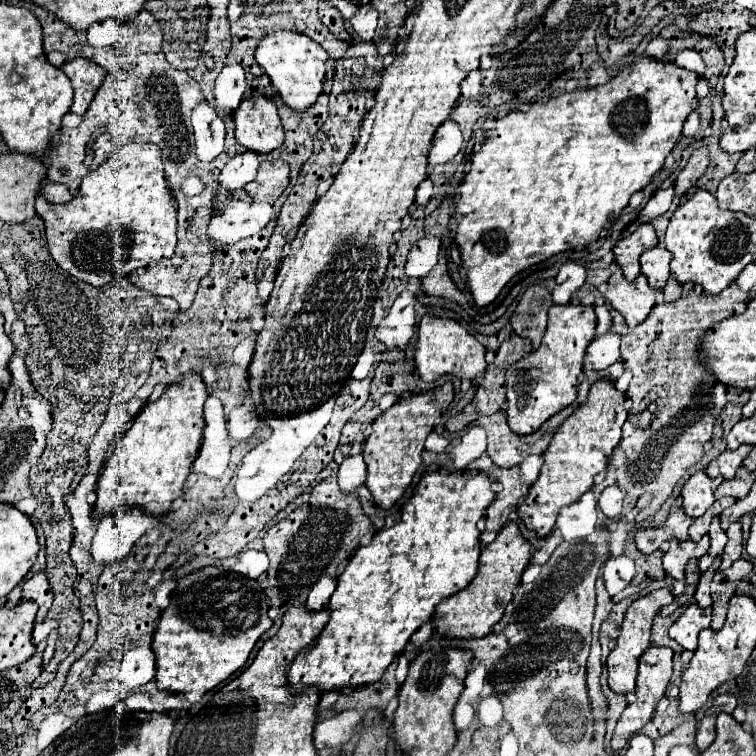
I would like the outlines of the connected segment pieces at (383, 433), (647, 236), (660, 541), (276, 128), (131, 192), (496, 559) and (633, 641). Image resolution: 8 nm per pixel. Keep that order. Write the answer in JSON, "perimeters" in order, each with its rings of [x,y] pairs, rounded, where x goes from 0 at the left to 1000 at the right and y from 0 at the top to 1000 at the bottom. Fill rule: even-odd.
{"perimeters":[[[[590,505],[587,511],[571,519],[542,524],[540,529],[526,529],[524,537],[511,542],[492,561],[492,571],[481,587],[481,611],[487,616],[484,646],[489,648],[497,669],[503,669],[505,675],[519,672],[524,661],[534,653],[534,648],[542,643],[553,616],[558,614],[556,601],[561,595],[561,582],[574,569],[579,550],[590,545],[598,529],[601,529],[601,513],[595,505]]],[[[847,296],[839,310],[823,315],[812,325],[815,349],[823,354],[828,370],[841,370],[841,365],[847,362],[847,347],[844,344],[847,344],[849,333],[854,333],[865,325],[870,325],[870,315],[868,315],[862,296]]],[[[870,696],[870,698],[844,701],[841,709],[839,709],[839,714],[841,714],[841,722],[844,722],[844,728],[849,733],[862,733],[865,728],[870,728],[870,725],[878,722],[878,717],[884,714],[884,709],[881,709],[878,698]]],[[[333,124],[331,130],[323,130],[310,146],[310,161],[315,190],[341,204],[354,204],[376,188],[365,138],[352,127]]],[[[175,188],[146,206],[132,222],[119,228],[108,238],[103,259],[98,259],[90,270],[69,270],[50,259],[48,280],[61,296],[63,331],[74,349],[103,370],[132,381],[146,370],[167,368],[183,354],[225,341],[233,328],[233,272],[228,254],[220,249],[214,222],[214,204],[204,190]]],[[[672,690],[656,709],[651,720],[646,720],[635,733],[632,757],[624,767],[624,772],[616,780],[608,780],[603,788],[595,788],[585,794],[571,815],[571,828],[579,839],[590,844],[640,844],[651,836],[651,828],[659,825],[659,820],[667,812],[669,799],[677,794],[680,778],[688,772],[690,757],[701,743],[704,722],[690,712],[685,693]]],[[[876,778],[876,780],[868,780],[868,783],[860,783],[857,788],[849,788],[844,794],[839,794],[833,799],[833,804],[828,807],[825,812],[825,820],[823,820],[823,828],[820,828],[820,839],[815,844],[815,854],[812,860],[807,862],[804,873],[802,873],[802,886],[804,886],[804,907],[810,915],[815,918],[831,918],[831,915],[839,915],[839,907],[841,907],[841,896],[844,889],[839,889],[839,878],[844,878],[844,870],[849,868],[849,862],[854,857],[860,857],[860,831],[862,831],[862,820],[868,815],[868,810],[881,802],[881,799],[889,799],[892,788],[886,780]],[[812,889],[828,889],[828,899],[833,899],[833,905],[812,905]]]]}

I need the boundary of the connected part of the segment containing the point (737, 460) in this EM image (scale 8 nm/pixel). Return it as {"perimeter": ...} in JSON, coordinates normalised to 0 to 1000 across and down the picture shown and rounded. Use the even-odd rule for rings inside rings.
{"perimeter":[[[979,590],[976,595],[958,595],[950,606],[944,606],[939,614],[937,614],[937,619],[934,619],[934,627],[939,630],[939,632],[947,632],[950,627],[955,627],[960,635],[966,635],[966,632],[971,632],[971,624],[974,624],[974,619],[979,619],[981,616],[981,608],[992,601],[992,590]]]}

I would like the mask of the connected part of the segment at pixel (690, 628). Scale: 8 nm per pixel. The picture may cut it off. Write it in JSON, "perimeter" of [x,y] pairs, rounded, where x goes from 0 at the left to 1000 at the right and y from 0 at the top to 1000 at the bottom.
{"perimeter":[[[910,802],[907,810],[886,828],[886,844],[905,860],[921,860],[926,833],[939,831],[939,804]]]}

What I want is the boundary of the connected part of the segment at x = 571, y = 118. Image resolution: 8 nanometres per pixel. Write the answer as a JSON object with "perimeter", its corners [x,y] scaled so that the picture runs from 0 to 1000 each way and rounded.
{"perimeter":[[[847,77],[841,85],[836,85],[833,90],[825,90],[815,103],[810,103],[802,114],[788,114],[788,116],[775,116],[775,119],[762,119],[762,122],[746,122],[741,127],[728,130],[722,138],[701,138],[701,143],[696,148],[675,148],[672,153],[667,153],[664,159],[659,159],[656,169],[643,172],[643,183],[640,190],[635,196],[632,204],[624,206],[622,212],[622,228],[614,233],[614,241],[608,246],[608,262],[603,267],[603,323],[606,331],[611,336],[611,352],[619,354],[616,357],[616,368],[619,368],[619,381],[624,386],[627,399],[638,407],[651,402],[659,389],[664,386],[664,381],[690,357],[714,349],[720,344],[725,344],[733,336],[749,333],[749,331],[759,331],[762,325],[778,325],[783,323],[794,307],[807,296],[815,294],[820,280],[831,272],[831,265],[839,254],[849,251],[862,233],[876,222],[878,209],[886,204],[886,198],[892,196],[892,190],[897,188],[899,177],[902,177],[902,164],[907,159],[907,153],[915,148],[915,135],[921,130],[921,111],[923,111],[923,98],[897,90],[894,85],[884,82],[870,82],[862,77]]]}

